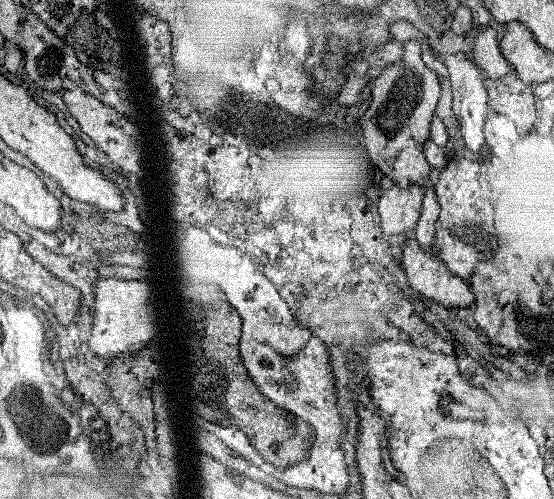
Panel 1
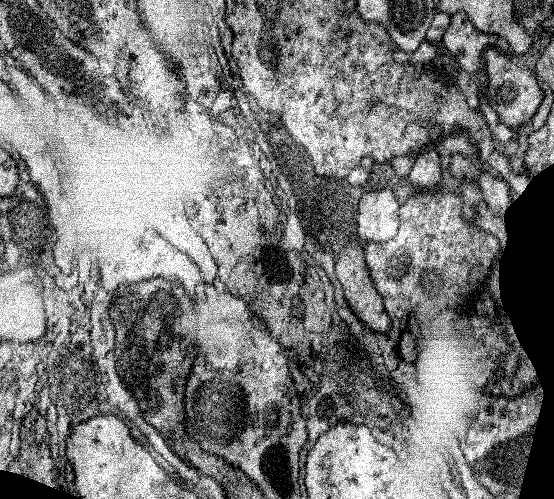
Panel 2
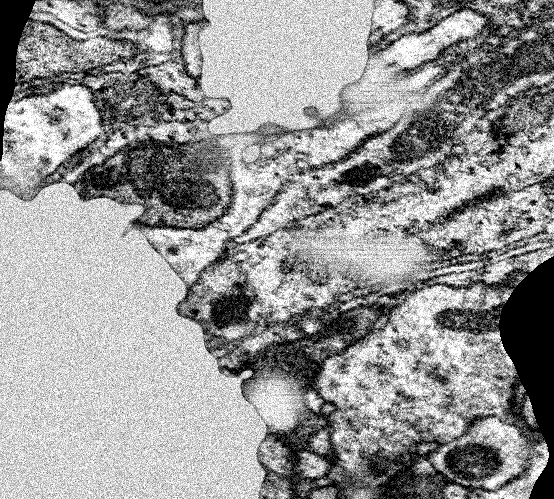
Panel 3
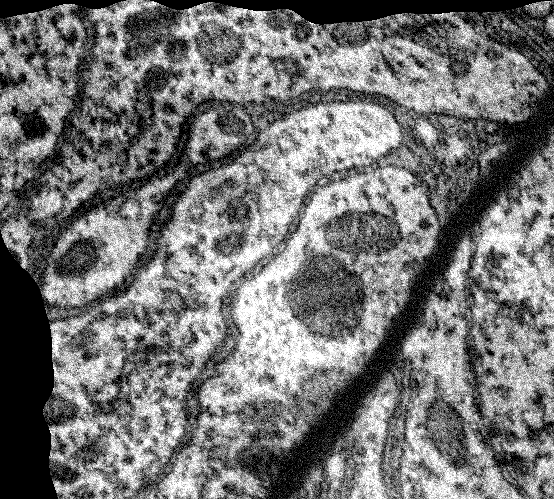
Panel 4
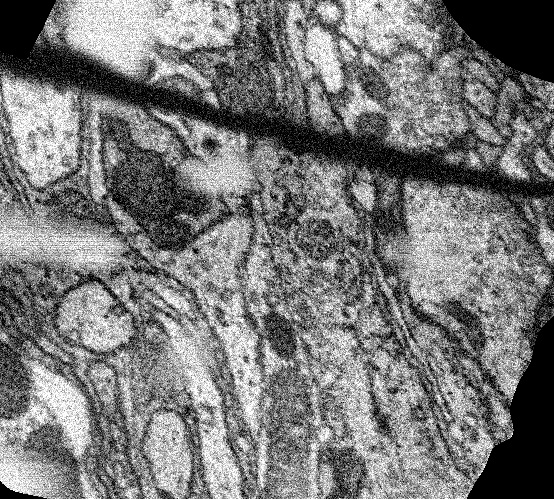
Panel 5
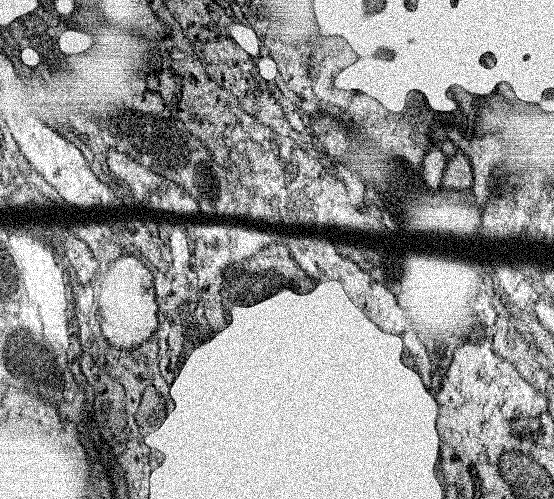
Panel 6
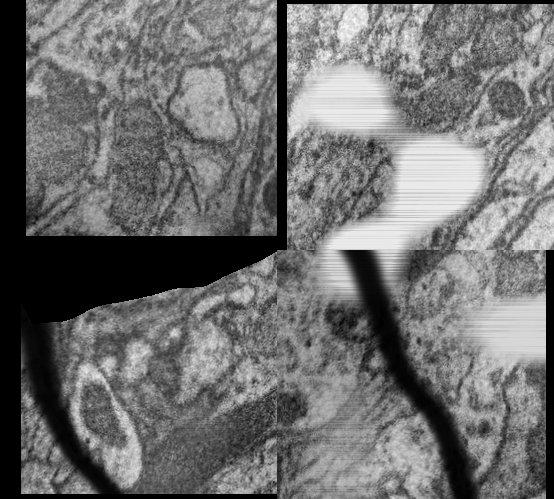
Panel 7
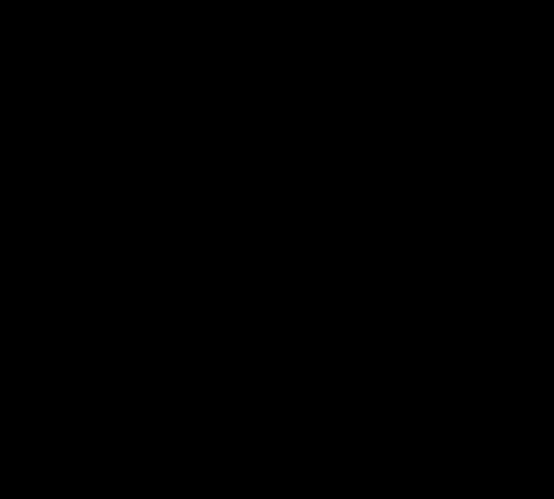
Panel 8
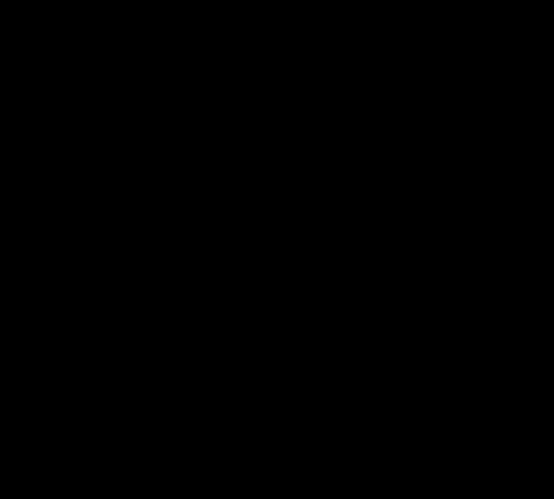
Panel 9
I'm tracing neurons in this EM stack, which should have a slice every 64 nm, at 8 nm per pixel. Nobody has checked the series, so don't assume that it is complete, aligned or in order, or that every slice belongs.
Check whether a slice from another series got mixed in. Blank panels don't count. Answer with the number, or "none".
4

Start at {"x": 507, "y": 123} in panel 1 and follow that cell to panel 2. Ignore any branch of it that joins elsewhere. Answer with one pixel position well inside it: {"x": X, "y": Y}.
{"x": 497, "y": 195}

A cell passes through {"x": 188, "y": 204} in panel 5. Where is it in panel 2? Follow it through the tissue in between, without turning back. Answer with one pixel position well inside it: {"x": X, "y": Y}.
{"x": 156, "y": 344}

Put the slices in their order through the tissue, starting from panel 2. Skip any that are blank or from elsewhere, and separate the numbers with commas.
2, 3, 5, 6, 7, 1

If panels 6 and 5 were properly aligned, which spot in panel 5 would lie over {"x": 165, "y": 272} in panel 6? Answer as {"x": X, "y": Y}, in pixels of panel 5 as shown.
{"x": 146, "y": 304}

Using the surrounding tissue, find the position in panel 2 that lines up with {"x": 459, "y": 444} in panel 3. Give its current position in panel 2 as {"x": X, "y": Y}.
{"x": 392, "y": 24}

